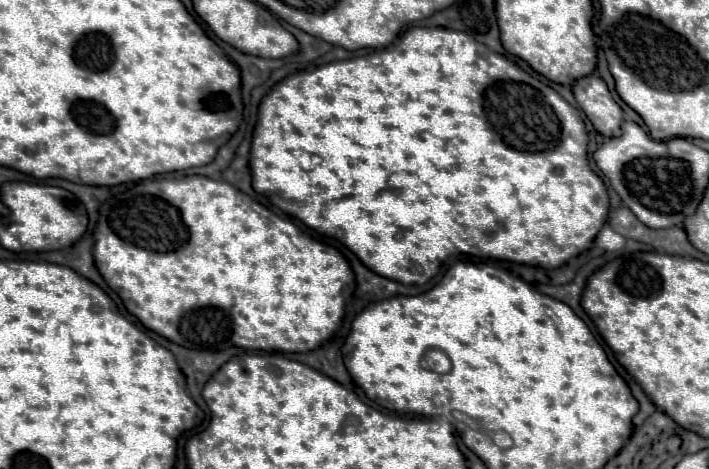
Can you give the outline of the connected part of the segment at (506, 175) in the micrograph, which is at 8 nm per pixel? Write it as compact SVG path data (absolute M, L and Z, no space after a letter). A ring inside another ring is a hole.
M415 26L403 32L391 46L369 56L329 62L313 72L297 72L275 84L259 104L259 122L253 134L249 168L253 190L265 194L273 206L281 208L293 218L299 218L315 232L337 238L375 274L403 285L422 286L429 283L440 272L445 274L447 268L451 267L454 259L449 256L459 254L471 254L481 260L557 268L591 246L609 212L607 188L603 180L589 168L587 132L577 108L573 108L553 88L535 80L505 56L489 50L469 34L449 28ZM441 262L448 262L450 266L441 269Z

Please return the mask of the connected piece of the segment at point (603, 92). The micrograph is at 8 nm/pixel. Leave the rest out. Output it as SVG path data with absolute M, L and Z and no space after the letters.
M597 74L579 78L573 84L573 94L575 94L577 104L587 114L587 118L591 120L591 124L595 126L599 134L619 136L621 122L623 122L623 110L611 98L607 84Z

